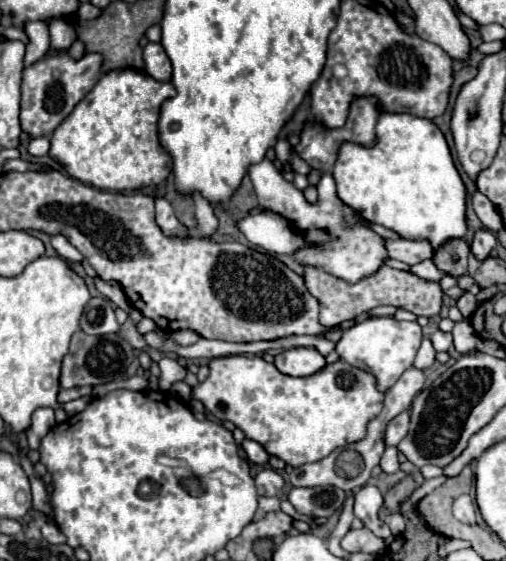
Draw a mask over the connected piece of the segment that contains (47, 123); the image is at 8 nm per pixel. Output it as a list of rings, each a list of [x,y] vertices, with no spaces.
[[[48,53],[42,61],[26,67],[22,73],[22,131],[32,137],[50,135],[100,79],[100,67],[102,57],[94,53],[84,55],[80,61],[70,59],[66,53]]]

